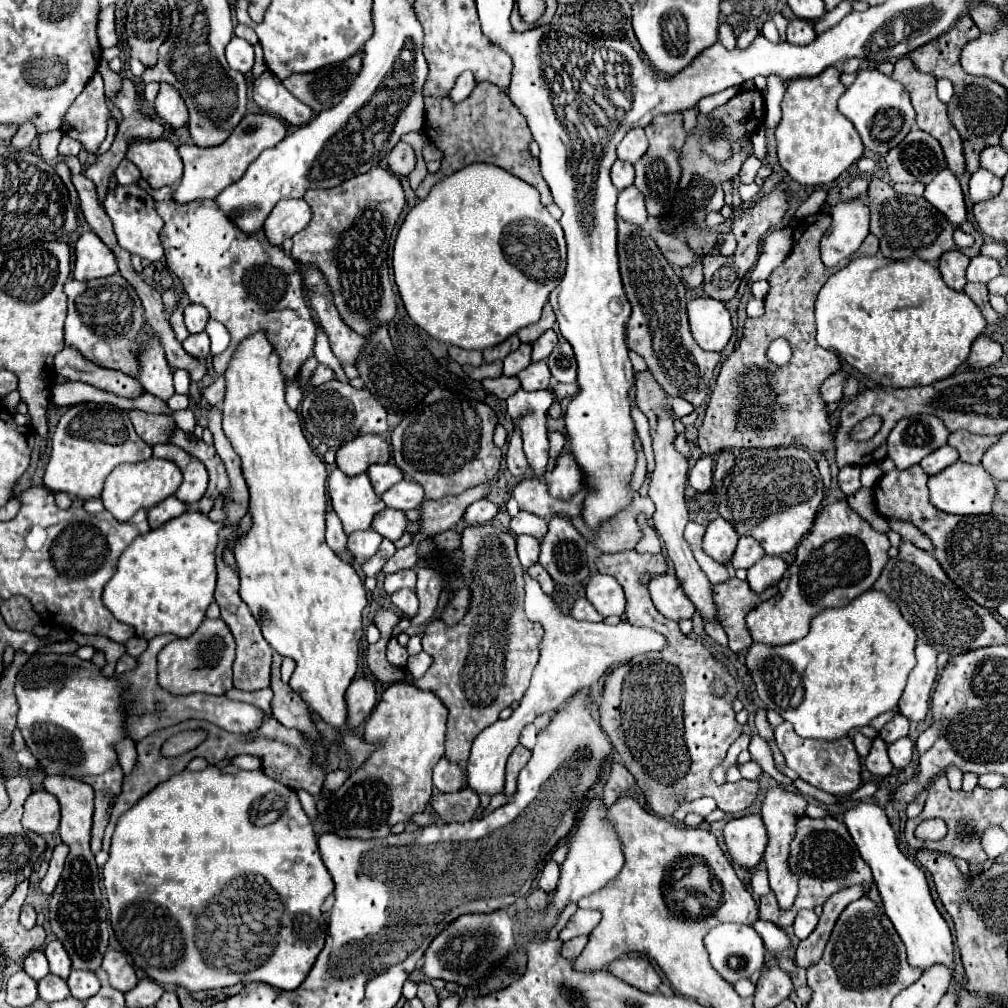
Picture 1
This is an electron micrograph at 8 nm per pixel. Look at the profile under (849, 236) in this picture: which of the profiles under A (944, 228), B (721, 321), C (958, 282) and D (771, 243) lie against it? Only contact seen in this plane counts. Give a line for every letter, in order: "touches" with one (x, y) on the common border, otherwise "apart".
A: touches (869, 217)
B: apart
C: apart
D: apart

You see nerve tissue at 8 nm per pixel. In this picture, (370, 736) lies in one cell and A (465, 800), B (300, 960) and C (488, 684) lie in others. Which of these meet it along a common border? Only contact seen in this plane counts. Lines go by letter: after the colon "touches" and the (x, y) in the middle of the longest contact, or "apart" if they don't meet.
A: touches (429, 800)
B: touches (313, 829)
C: touches (442, 704)

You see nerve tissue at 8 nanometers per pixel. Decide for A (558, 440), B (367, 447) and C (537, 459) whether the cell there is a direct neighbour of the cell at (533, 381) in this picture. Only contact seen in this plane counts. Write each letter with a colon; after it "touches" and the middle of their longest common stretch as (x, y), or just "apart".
A: apart
B: apart
C: touches (533, 390)

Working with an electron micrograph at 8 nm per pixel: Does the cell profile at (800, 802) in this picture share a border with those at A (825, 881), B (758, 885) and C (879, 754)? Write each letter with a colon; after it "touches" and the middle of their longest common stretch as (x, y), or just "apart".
A: touches (791, 871)
B: touches (767, 874)
C: apart

